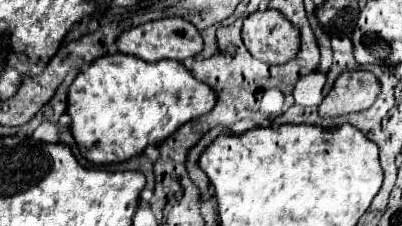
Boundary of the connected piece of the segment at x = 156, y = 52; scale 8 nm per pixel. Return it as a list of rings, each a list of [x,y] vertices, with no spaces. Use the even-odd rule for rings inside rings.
[[[179,16],[161,18],[161,20],[153,20],[153,22],[145,22],[141,26],[129,28],[119,34],[115,44],[117,44],[119,52],[137,56],[145,62],[159,62],[159,60],[183,62],[187,58],[197,56],[203,50],[203,40],[201,40],[199,30],[191,22],[187,22],[185,18],[179,18]]]

